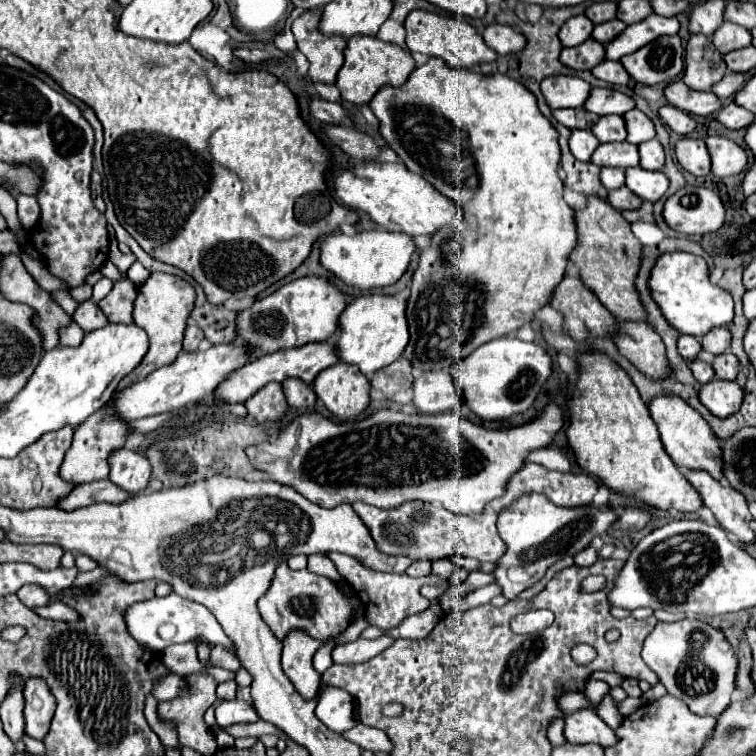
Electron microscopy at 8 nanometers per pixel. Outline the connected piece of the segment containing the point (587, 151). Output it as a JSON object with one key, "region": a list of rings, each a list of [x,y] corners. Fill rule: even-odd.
{"region":[[[573,129],[571,139],[569,139],[569,147],[571,147],[571,153],[579,161],[589,161],[589,157],[597,149],[597,145],[599,145],[599,141],[591,133],[591,129]]]}

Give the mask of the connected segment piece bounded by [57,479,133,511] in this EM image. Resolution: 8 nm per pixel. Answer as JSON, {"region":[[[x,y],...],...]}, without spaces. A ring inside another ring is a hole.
{"region":[[[103,479],[103,481],[93,481],[93,483],[81,483],[77,485],[57,507],[65,511],[73,511],[79,507],[87,507],[93,503],[121,503],[133,497],[133,493],[125,493],[123,489],[117,489],[113,481]]]}

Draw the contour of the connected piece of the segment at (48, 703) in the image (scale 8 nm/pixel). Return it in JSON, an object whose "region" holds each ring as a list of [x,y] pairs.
{"region":[[[29,679],[23,691],[25,695],[25,733],[31,739],[43,739],[49,731],[55,711],[55,697],[49,693],[43,679]]]}

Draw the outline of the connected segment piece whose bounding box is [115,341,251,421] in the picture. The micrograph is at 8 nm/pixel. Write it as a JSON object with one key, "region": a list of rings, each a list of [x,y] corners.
{"region":[[[231,341],[227,345],[213,345],[207,351],[193,351],[193,353],[179,353],[171,365],[165,365],[153,373],[149,373],[143,381],[133,383],[131,387],[123,389],[117,395],[117,415],[125,421],[135,421],[141,417],[151,417],[159,413],[169,413],[201,401],[217,389],[217,385],[229,377],[229,373],[241,369],[241,365],[249,363],[249,349],[239,345],[239,341]]]}

